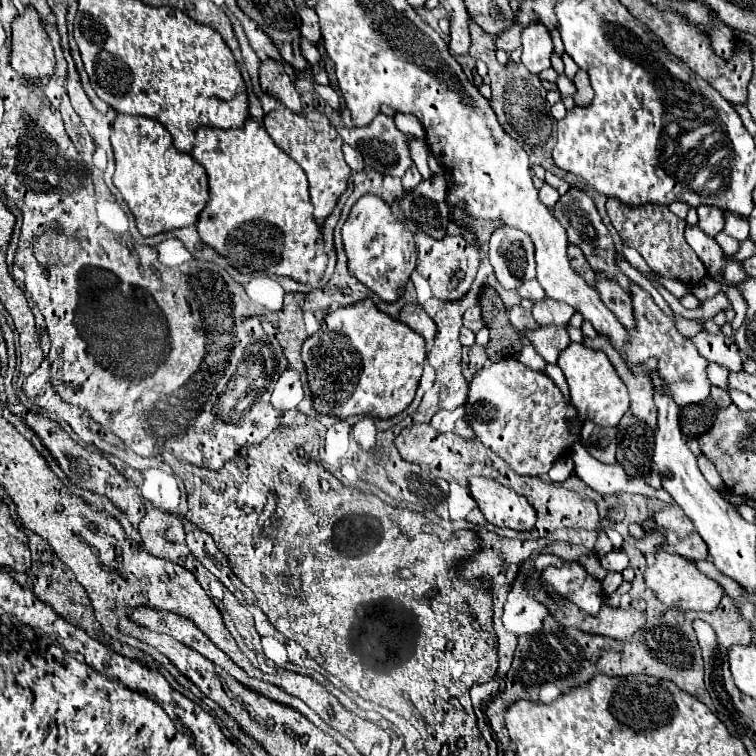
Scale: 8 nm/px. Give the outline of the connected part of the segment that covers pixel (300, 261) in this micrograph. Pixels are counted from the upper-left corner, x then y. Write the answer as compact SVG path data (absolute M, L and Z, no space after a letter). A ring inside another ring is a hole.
M246 119L246 123L238 129L202 127L196 131L196 141L190 155L208 173L210 199L196 221L198 235L208 247L216 249L224 259L230 261L234 269L248 277L284 275L298 283L314 283L324 275L328 257L322 247L322 233L312 217L308 179L302 167L280 147L276 147L260 123Z

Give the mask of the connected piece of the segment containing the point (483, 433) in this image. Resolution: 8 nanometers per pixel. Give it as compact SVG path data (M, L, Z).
M502 359L480 369L470 383L464 409L474 437L520 475L548 473L552 463L576 441L566 425L568 417L576 417L576 409L566 405L552 379L528 369L518 359Z

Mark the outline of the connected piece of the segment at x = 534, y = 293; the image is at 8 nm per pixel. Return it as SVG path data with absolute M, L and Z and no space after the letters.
M536 279L524 283L524 285L518 289L518 295L520 295L522 299L532 301L532 303L538 303L538 301L544 301L544 299L546 299L546 293L544 293L544 289L536 283Z

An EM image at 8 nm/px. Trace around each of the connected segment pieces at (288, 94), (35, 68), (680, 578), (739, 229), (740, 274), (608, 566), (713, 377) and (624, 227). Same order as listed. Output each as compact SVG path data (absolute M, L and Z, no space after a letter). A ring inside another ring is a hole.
M272 59L264 61L260 65L260 85L266 95L280 99L292 113L298 113L298 115L302 113L300 93L296 91L292 77L288 75L288 71L282 63L276 63Z
M26 7L26 13L12 23L10 65L28 79L50 79L54 75L52 43L32 7Z
M658 551L654 563L646 567L644 583L666 607L676 607L680 611L714 611L724 595L724 589L716 581L704 577L692 561L666 551Z
M732 215L726 217L726 225L724 225L724 233L734 237L734 239L746 239L748 237L748 223L742 223L742 219L734 219Z
M728 263L726 267L724 267L724 281L726 283L740 283L740 281L744 281L746 279L746 273L742 271L742 267L740 267L740 263Z
M610 551L600 559L606 571L624 571L628 567L628 555L624 551Z
M710 363L708 369L706 369L706 373L708 373L708 379L710 379L710 383L714 387L726 389L726 375L730 373L728 369L724 369L724 367L712 367L712 363Z
M608 199L606 209L614 229L622 235L624 243L634 247L644 257L648 267L656 271L660 277L682 281L688 287L694 287L702 281L702 277L706 277L706 267L698 259L698 255L690 251L690 245L684 239L686 221L674 217L674 213L668 207L652 203L646 207L626 207L616 199Z

